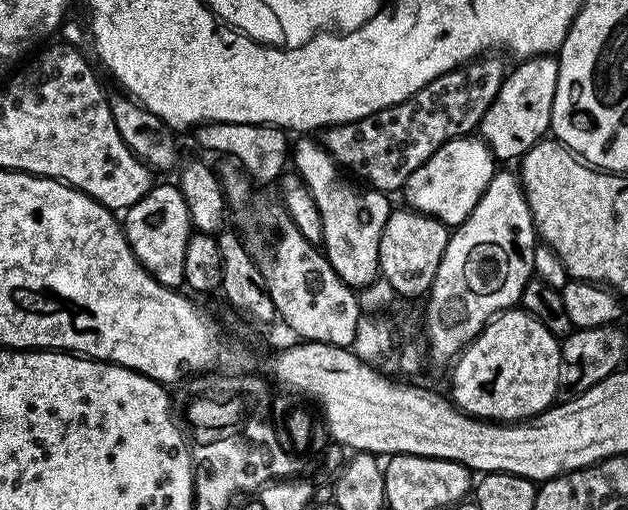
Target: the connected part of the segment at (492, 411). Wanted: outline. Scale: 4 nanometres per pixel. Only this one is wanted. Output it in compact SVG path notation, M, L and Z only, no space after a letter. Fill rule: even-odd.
M521 309L501 311L459 353L452 364L449 398L477 419L513 423L553 407L564 379L559 340Z

